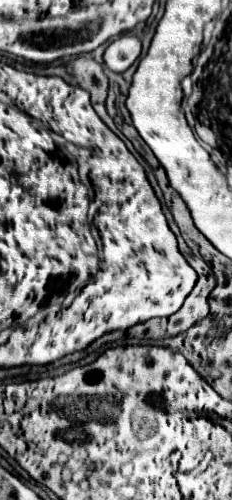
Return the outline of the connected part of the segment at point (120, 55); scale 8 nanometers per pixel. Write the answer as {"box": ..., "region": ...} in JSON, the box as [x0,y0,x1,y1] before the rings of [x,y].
{"box":[104,35,142,73],"region":[[[122,35],[106,47],[104,63],[116,73],[126,71],[142,53],[142,41],[134,35]]]}

